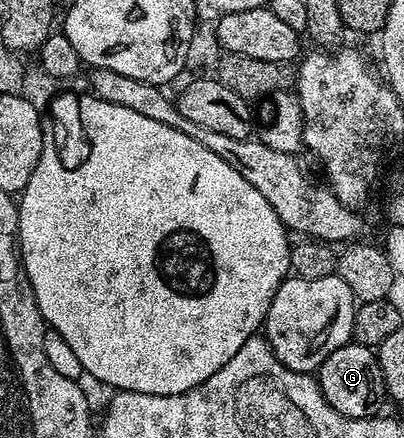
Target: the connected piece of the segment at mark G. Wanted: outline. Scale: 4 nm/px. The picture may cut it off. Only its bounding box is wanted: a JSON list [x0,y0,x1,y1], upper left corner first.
[315,341,387,418]

